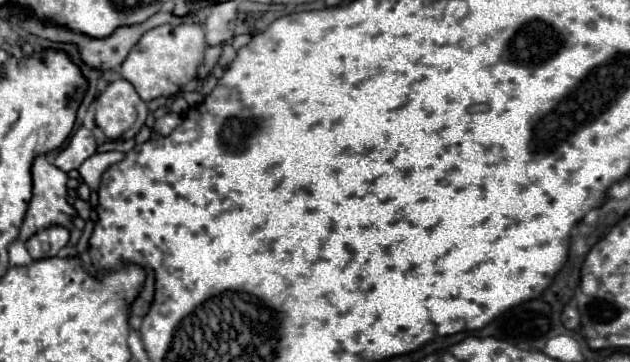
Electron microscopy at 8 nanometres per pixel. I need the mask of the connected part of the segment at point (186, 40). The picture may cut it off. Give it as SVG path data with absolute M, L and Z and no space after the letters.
M195 23L181 25L159 25L141 35L141 39L131 49L129 57L121 65L121 75L133 83L135 91L143 101L153 101L157 97L175 95L185 83L197 77L197 69L205 55L205 29Z

